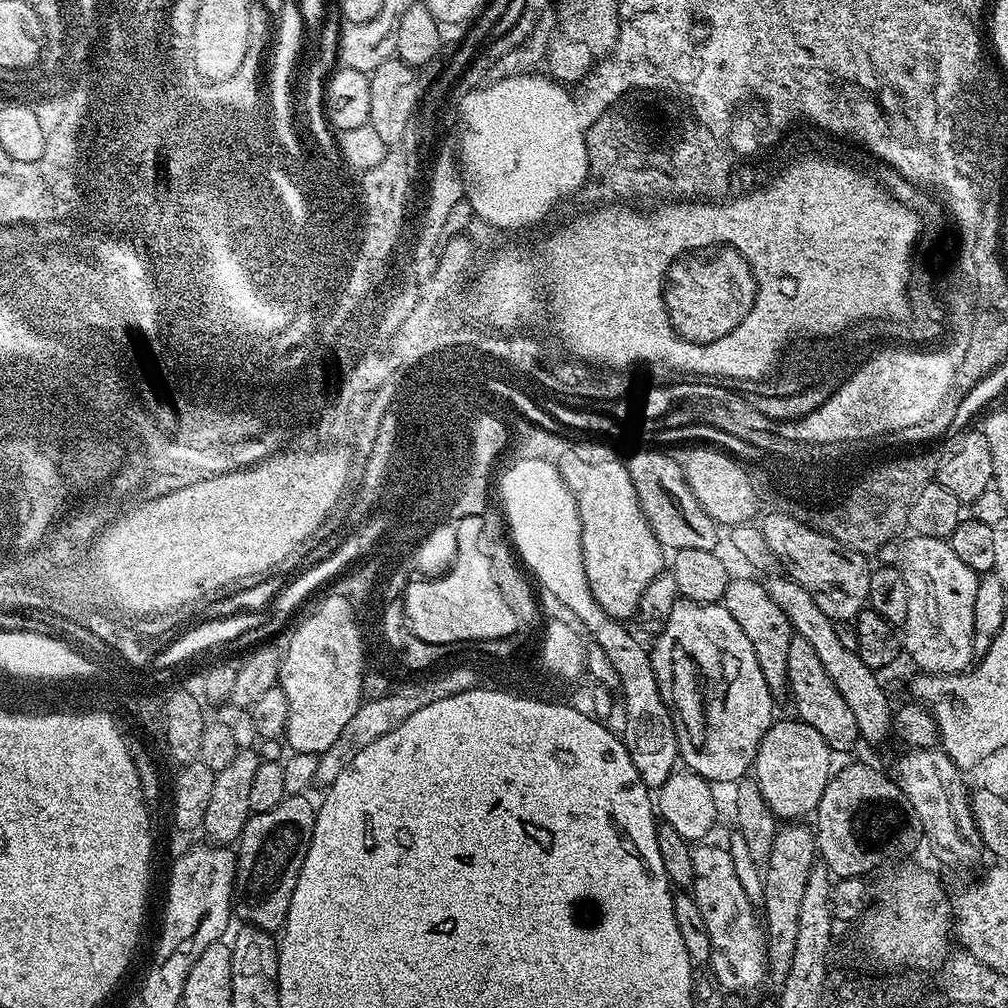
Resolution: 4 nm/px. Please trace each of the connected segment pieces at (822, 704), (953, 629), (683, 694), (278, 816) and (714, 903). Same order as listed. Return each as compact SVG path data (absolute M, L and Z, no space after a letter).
M793 635L790 642L790 654L786 657L786 670L788 671L788 692L796 703L795 715L805 720L822 738L826 738L829 748L833 753L848 752L855 746L856 740L861 739L858 726L854 722L854 714L850 714L850 706L838 694L834 682L830 682L830 674L826 674L826 666L814 654L814 646L806 642L806 638Z
M909 535L908 541L900 544L900 559L902 571L906 578L906 590L910 590L910 606L906 609L906 622L902 625L902 648L914 663L920 667L919 671L932 676L954 676L969 667L974 657L974 594L972 580L978 575L954 550L947 539L938 537L922 537Z
M683 598L674 602L670 618L666 618L655 636L656 641L650 644L654 678L672 717L677 753L682 764L684 760L683 767L713 785L735 785L749 775L758 746L768 727L774 723L774 697L766 686L766 678L762 678L762 666L758 666L750 638L746 638L742 626L734 622L730 610L726 610L723 603L703 604Z
M287 795L274 810L249 816L235 849L236 885L232 887L232 907L237 921L273 934L283 929L290 898L314 834L317 805L308 799L307 795Z
M700 842L693 847L692 858L694 864L694 882L690 893L694 902L702 912L706 922L707 933L710 934L710 950L708 964L714 978L724 987L728 994L745 994L751 988L763 985L766 980L766 940L762 935L761 925L758 923L758 909L752 905L750 898L746 898L746 890L738 883L738 874L734 874L734 862L730 858L727 847L715 848L711 842Z

